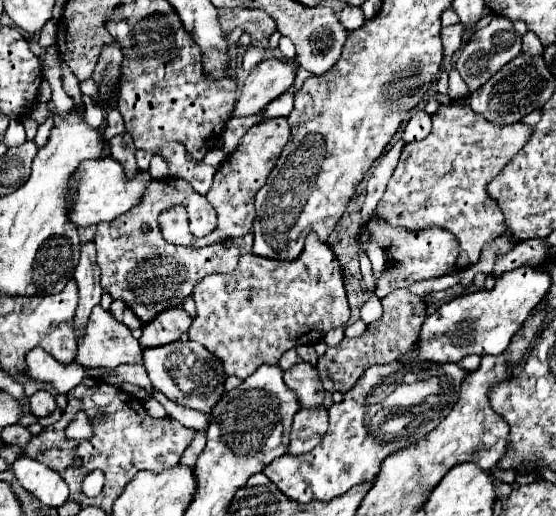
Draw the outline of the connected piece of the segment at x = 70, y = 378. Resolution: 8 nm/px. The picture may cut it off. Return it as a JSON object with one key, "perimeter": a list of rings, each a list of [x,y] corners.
{"perimeter":[[[32,349],[26,355],[26,367],[32,379],[50,383],[58,393],[68,393],[84,379],[82,365],[58,365],[58,361],[54,361],[54,357],[50,357],[44,349]]]}

